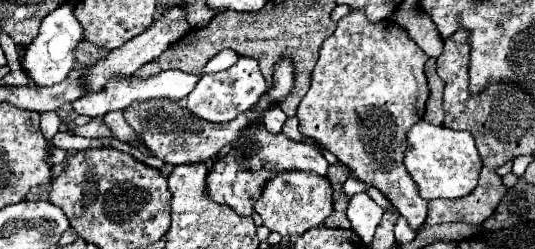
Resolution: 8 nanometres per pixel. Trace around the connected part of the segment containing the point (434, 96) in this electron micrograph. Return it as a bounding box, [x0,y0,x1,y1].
[424,60,444,124]

